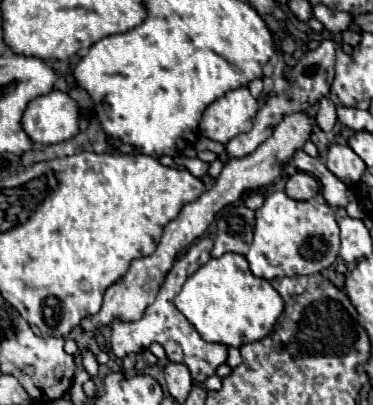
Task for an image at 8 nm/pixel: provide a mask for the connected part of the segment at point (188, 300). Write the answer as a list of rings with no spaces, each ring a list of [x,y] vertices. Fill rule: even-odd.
[[[233,252],[211,258],[189,276],[183,290],[175,296],[175,306],[207,342],[221,342],[235,348],[267,336],[283,312],[279,292],[267,280],[253,276],[245,256]]]

